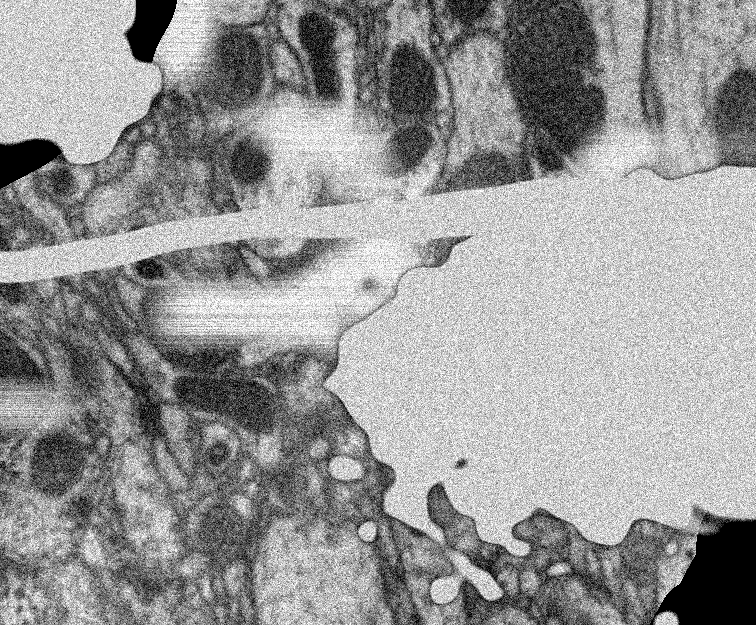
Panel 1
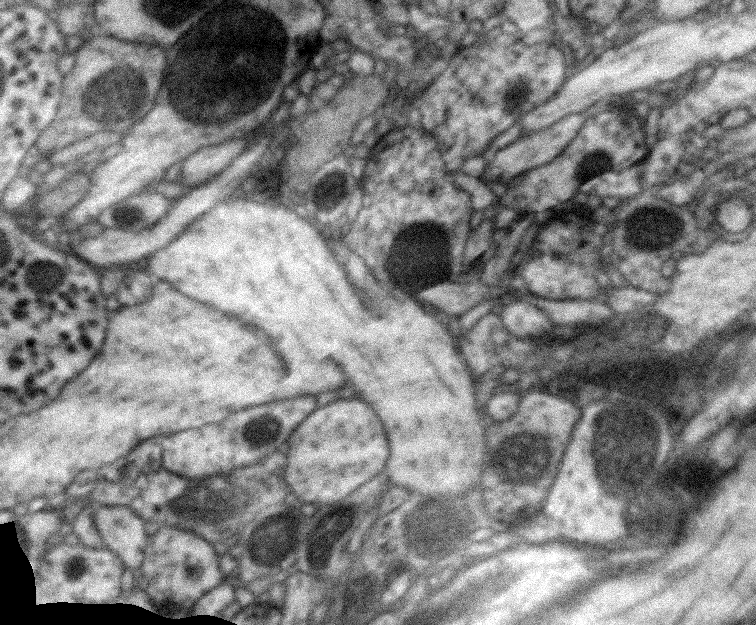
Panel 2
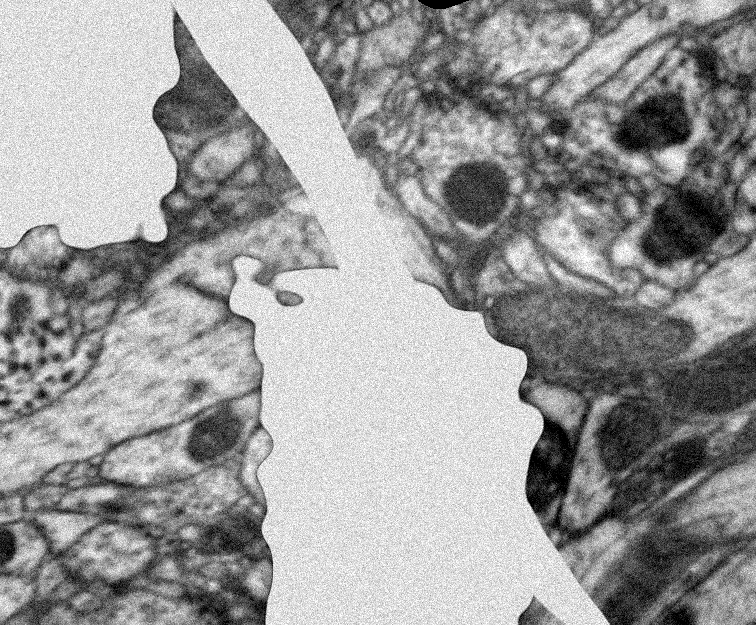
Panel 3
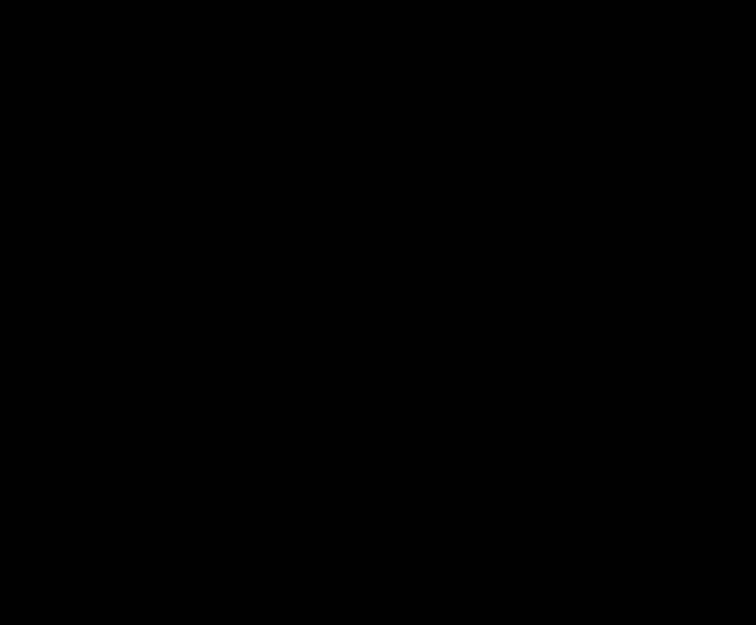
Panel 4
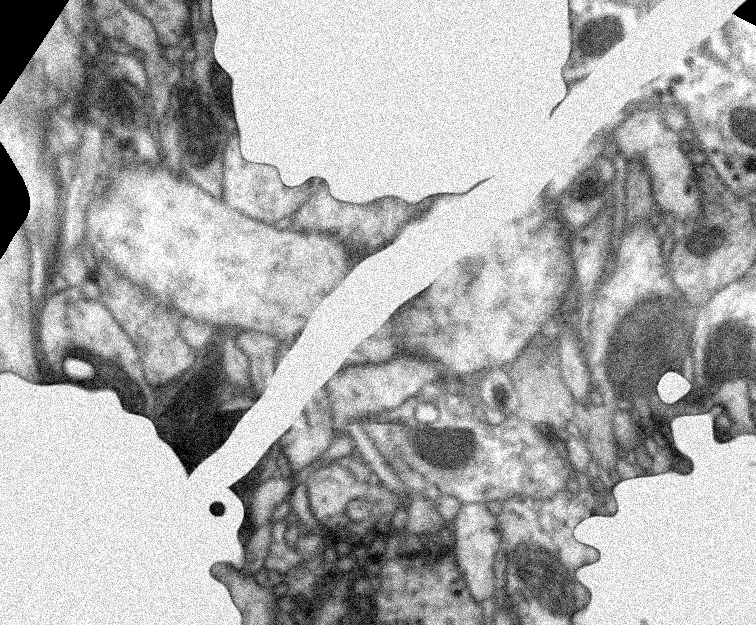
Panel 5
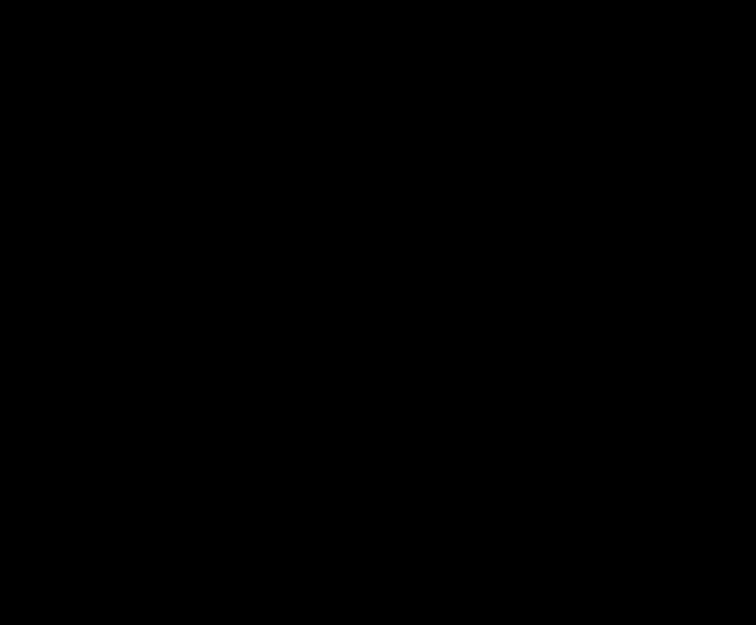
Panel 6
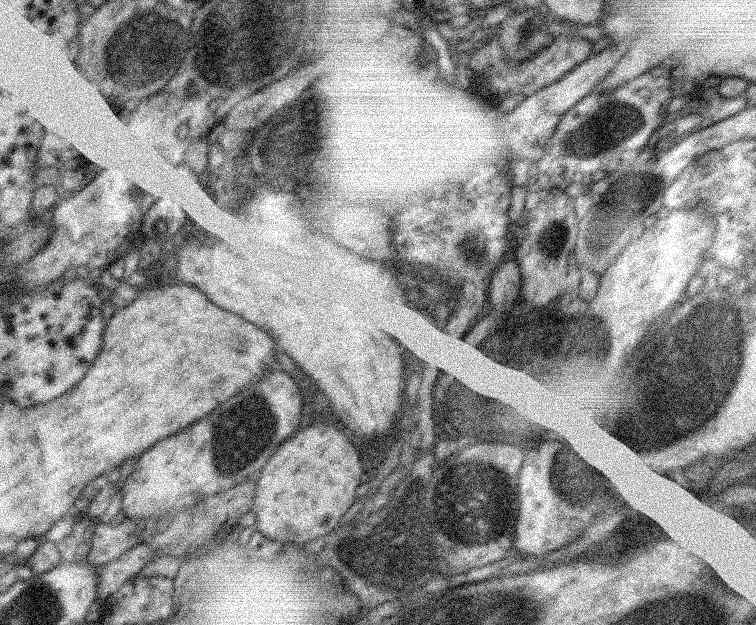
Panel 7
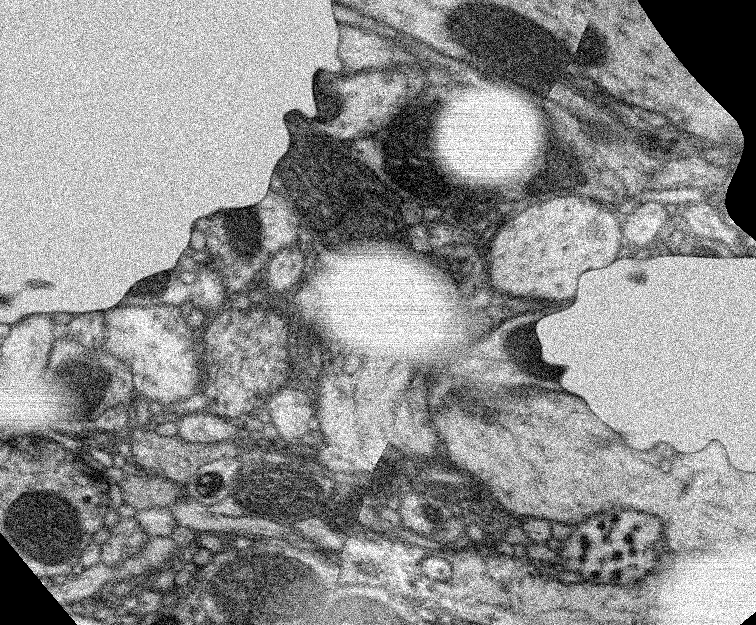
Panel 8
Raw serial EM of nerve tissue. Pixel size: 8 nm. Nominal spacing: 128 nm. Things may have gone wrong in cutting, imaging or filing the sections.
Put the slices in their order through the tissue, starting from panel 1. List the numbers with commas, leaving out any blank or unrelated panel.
1, 8, 7, 3, 2, 5

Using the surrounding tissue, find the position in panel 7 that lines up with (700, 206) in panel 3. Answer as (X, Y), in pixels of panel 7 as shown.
(645, 179)

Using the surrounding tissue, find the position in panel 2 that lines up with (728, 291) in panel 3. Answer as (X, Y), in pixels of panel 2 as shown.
(692, 285)

